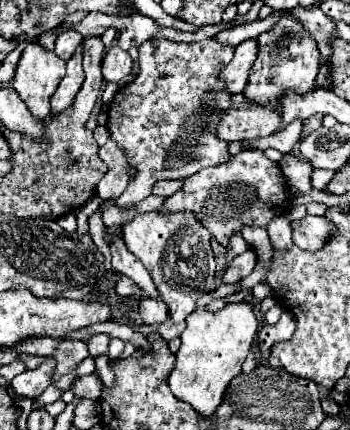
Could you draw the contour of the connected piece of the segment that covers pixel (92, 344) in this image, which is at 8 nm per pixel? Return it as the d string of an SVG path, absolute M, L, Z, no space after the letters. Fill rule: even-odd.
M95 334L87 340L87 348L89 348L89 356L91 358L97 358L101 354L107 352L107 344L109 344L109 336L107 334Z

